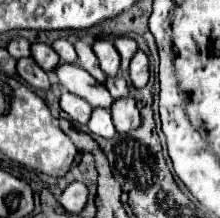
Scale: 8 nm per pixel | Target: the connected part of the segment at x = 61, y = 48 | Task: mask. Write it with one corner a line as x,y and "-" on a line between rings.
58,39
58,41
54,41
52,43
52,49
60,55
60,59
62,61
78,61
78,57
76,57
76,51
74,51
74,45
68,41
68,39

